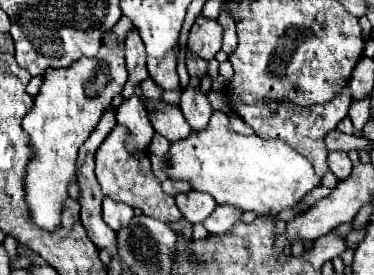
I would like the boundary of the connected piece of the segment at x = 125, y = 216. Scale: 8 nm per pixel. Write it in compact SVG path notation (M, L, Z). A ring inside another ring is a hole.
M103 198L103 220L107 226L111 226L115 232L123 226L127 226L133 218L133 208L121 202L115 202L111 198Z

